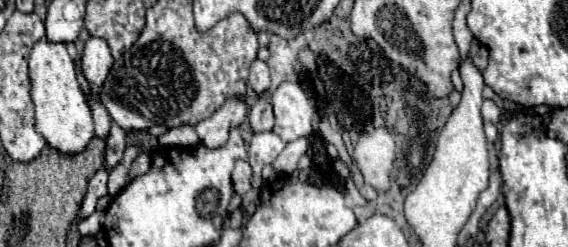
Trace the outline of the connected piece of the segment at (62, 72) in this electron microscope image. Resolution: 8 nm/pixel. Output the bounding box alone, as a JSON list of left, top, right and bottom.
[30,37,94,153]

